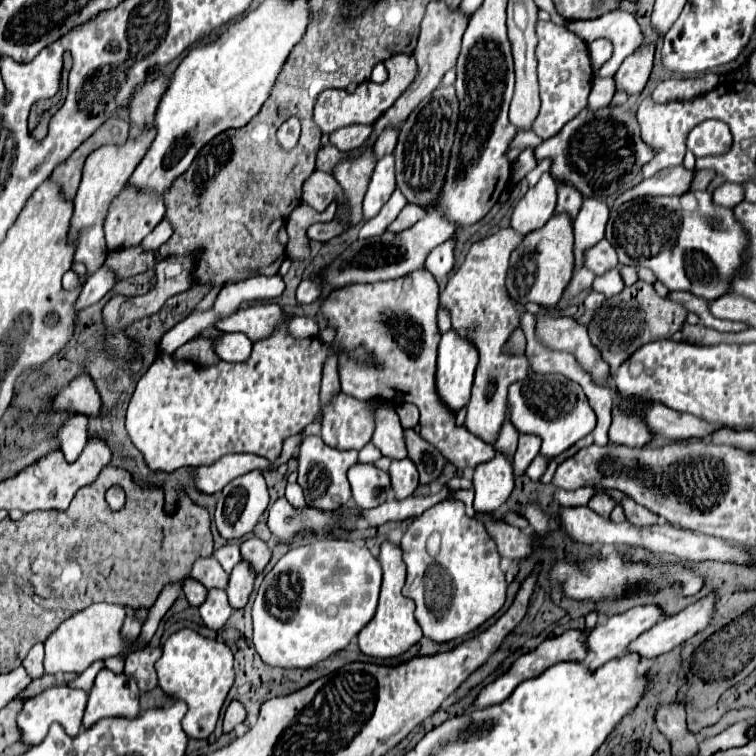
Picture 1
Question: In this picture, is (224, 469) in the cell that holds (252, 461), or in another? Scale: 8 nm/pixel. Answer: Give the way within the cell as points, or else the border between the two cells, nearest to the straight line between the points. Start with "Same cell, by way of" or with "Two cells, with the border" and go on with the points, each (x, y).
Same cell, by way of (238, 468)

